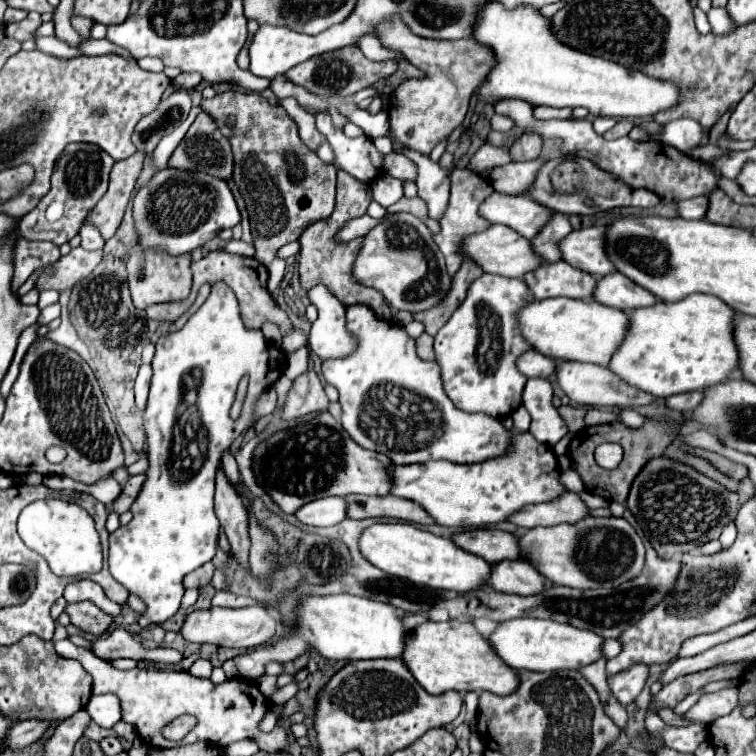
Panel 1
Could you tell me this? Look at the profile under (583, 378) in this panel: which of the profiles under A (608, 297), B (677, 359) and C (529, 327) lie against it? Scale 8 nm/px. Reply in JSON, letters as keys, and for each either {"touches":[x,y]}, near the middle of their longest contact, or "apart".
{"A":"apart","B":{"touches":[630,384]},"C":{"touches":[581,362]}}

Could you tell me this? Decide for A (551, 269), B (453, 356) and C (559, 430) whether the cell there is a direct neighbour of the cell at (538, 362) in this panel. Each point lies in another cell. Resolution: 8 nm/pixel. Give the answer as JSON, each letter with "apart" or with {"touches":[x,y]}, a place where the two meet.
{"A":"apart","B":{"touches":[515,363]},"C":{"touches":[537,377]}}

